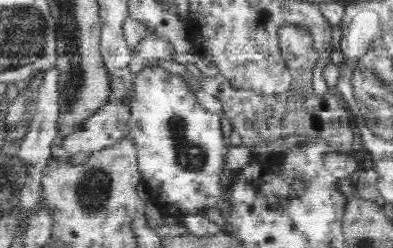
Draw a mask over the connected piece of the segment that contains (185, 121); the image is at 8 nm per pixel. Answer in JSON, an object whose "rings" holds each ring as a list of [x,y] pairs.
{"rings":[[[149,63],[138,72],[134,84],[136,95],[132,102],[131,118],[125,126],[125,134],[133,136],[138,144],[138,167],[149,202],[155,205],[161,215],[173,217],[196,213],[204,207],[216,207],[222,196],[220,174],[228,151],[221,131],[221,114],[211,113],[199,104],[193,84],[154,63]]]}

